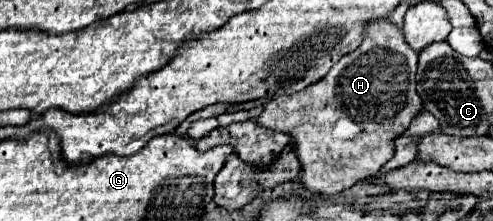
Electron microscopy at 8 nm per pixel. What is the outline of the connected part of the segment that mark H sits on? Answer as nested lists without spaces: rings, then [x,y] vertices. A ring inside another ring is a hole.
[[[376,18],[374,22],[366,24],[364,40],[358,50],[342,56],[322,80],[306,86],[302,92],[272,98],[256,122],[264,128],[276,128],[292,138],[294,152],[302,166],[300,184],[306,190],[326,196],[338,194],[364,178],[376,176],[382,164],[394,154],[392,140],[398,138],[410,126],[412,118],[422,110],[422,100],[416,92],[416,66],[418,52],[410,50],[402,28],[390,22],[390,18]],[[340,120],[346,120],[346,132],[334,132],[334,126]]]

